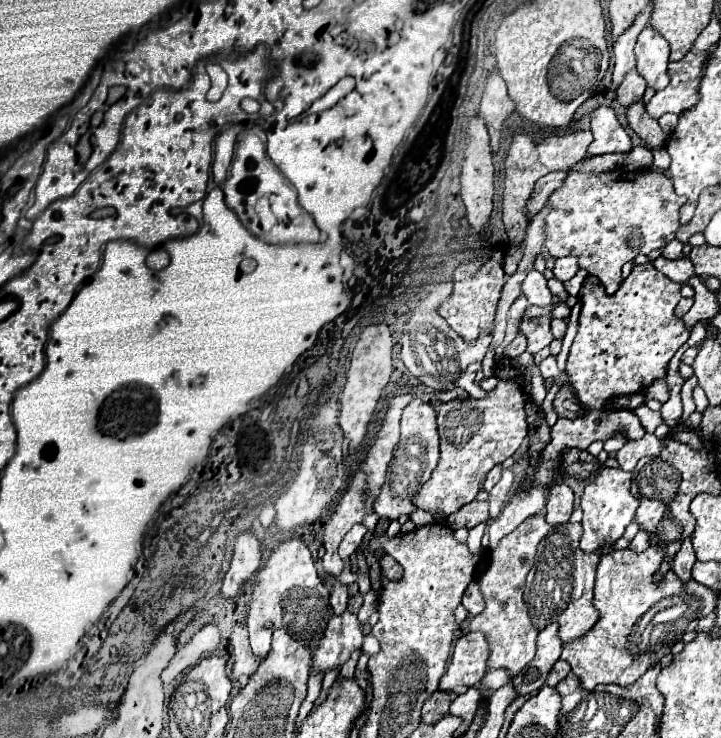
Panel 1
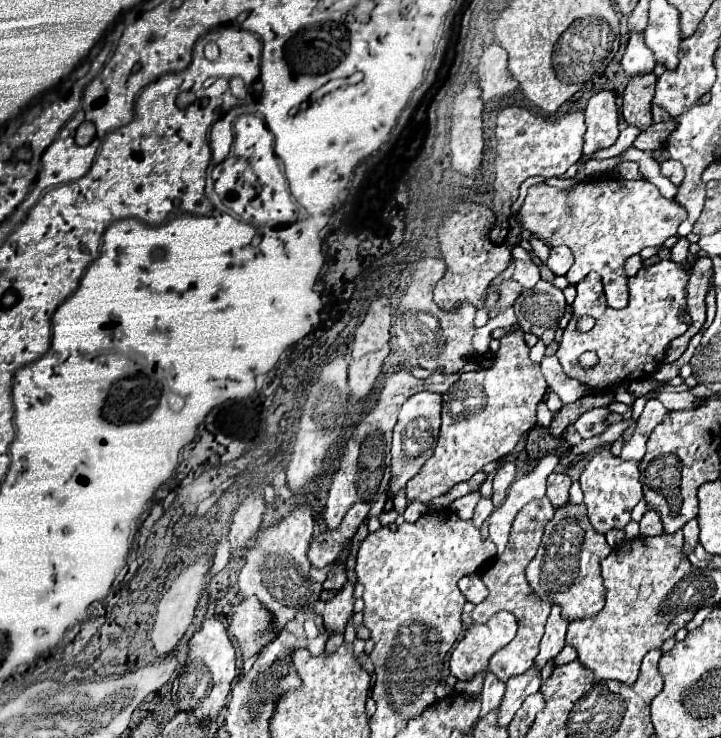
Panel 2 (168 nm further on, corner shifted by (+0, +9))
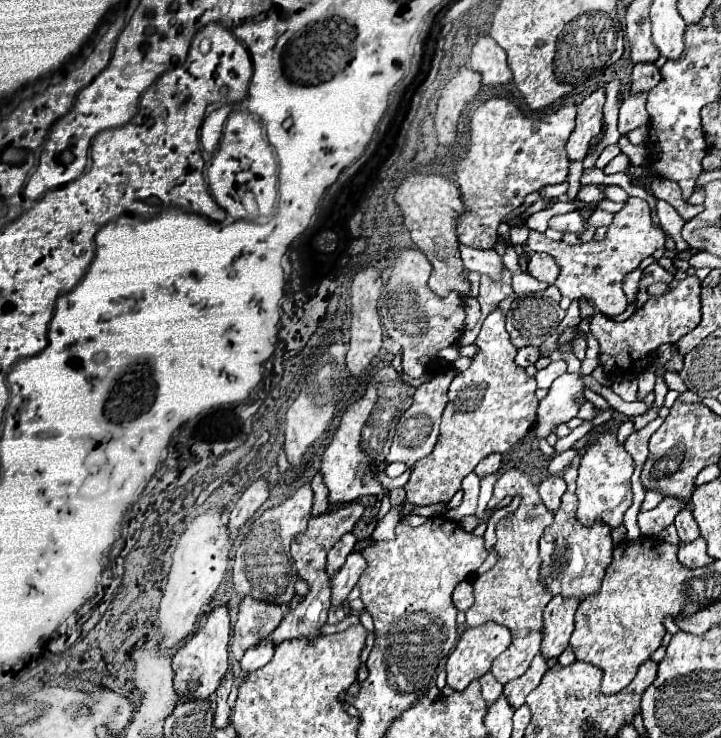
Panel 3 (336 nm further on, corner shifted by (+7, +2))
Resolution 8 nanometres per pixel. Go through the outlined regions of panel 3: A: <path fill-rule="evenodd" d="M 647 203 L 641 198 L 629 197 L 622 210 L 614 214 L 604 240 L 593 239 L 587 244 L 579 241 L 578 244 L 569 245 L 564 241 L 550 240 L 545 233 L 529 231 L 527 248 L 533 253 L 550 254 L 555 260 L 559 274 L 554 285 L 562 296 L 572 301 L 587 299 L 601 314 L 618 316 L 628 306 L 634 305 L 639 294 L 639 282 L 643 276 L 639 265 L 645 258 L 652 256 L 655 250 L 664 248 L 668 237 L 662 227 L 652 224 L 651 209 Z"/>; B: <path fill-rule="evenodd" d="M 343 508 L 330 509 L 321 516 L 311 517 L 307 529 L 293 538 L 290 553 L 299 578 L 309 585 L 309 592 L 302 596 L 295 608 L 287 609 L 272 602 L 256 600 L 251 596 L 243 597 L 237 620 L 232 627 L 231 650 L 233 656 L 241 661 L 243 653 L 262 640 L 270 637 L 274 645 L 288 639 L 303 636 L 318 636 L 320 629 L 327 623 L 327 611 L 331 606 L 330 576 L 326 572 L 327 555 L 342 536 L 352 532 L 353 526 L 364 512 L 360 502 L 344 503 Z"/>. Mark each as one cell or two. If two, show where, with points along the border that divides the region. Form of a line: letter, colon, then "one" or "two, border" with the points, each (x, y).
A: two, border (637, 269), (633, 269), (623, 279), (621, 287), (629, 305)
B: two, border (287, 609), (278, 623), (270, 636)

